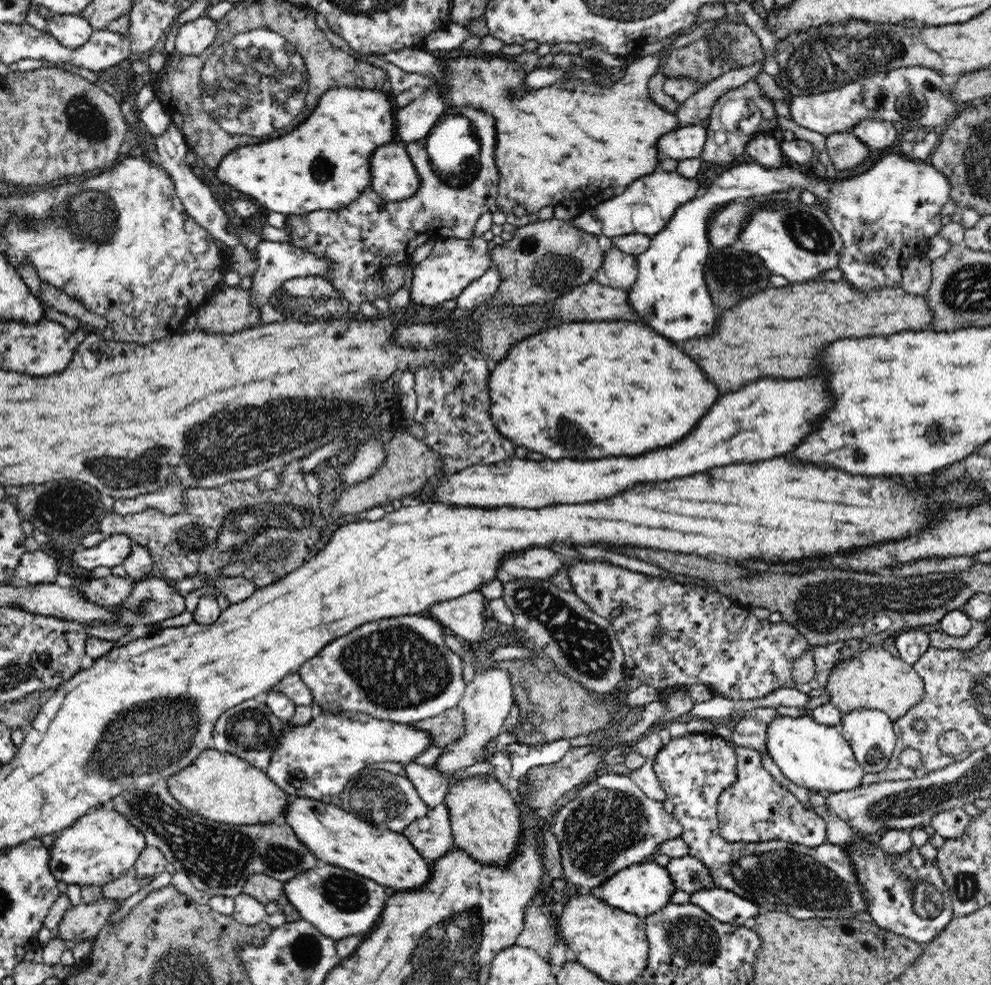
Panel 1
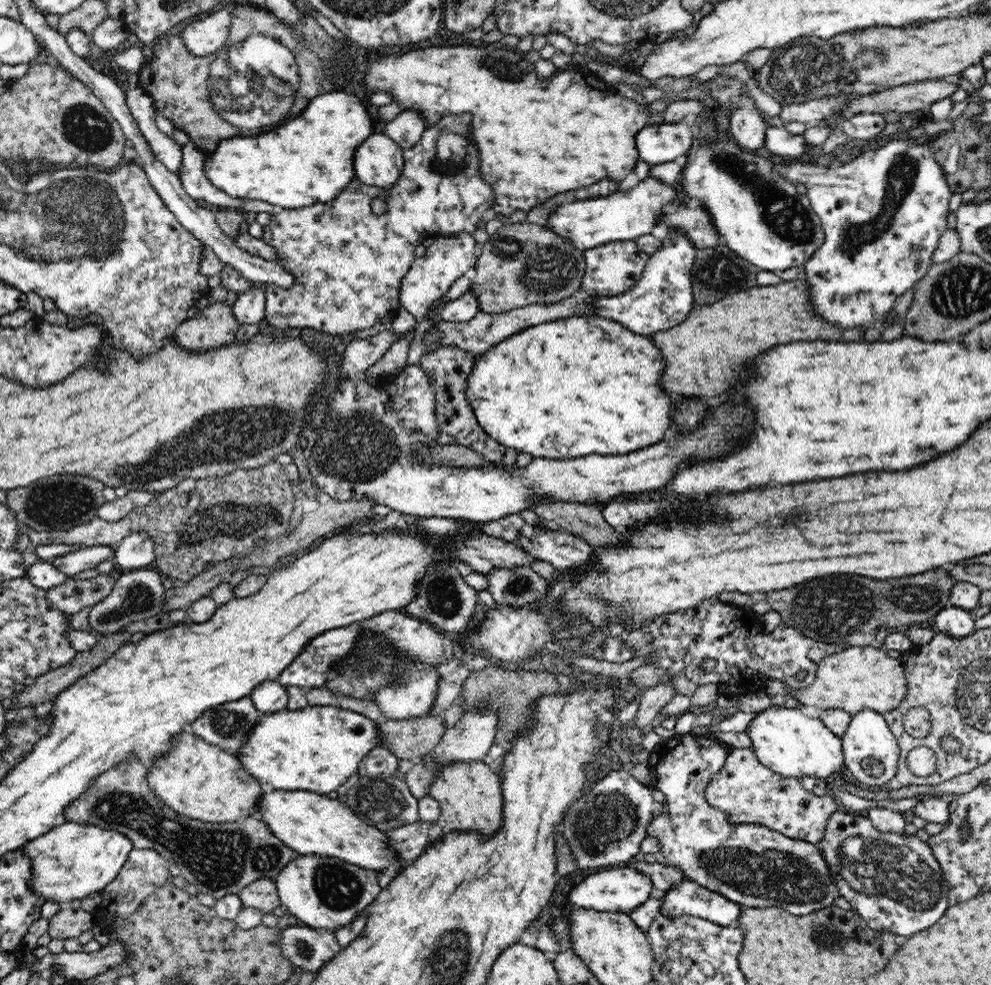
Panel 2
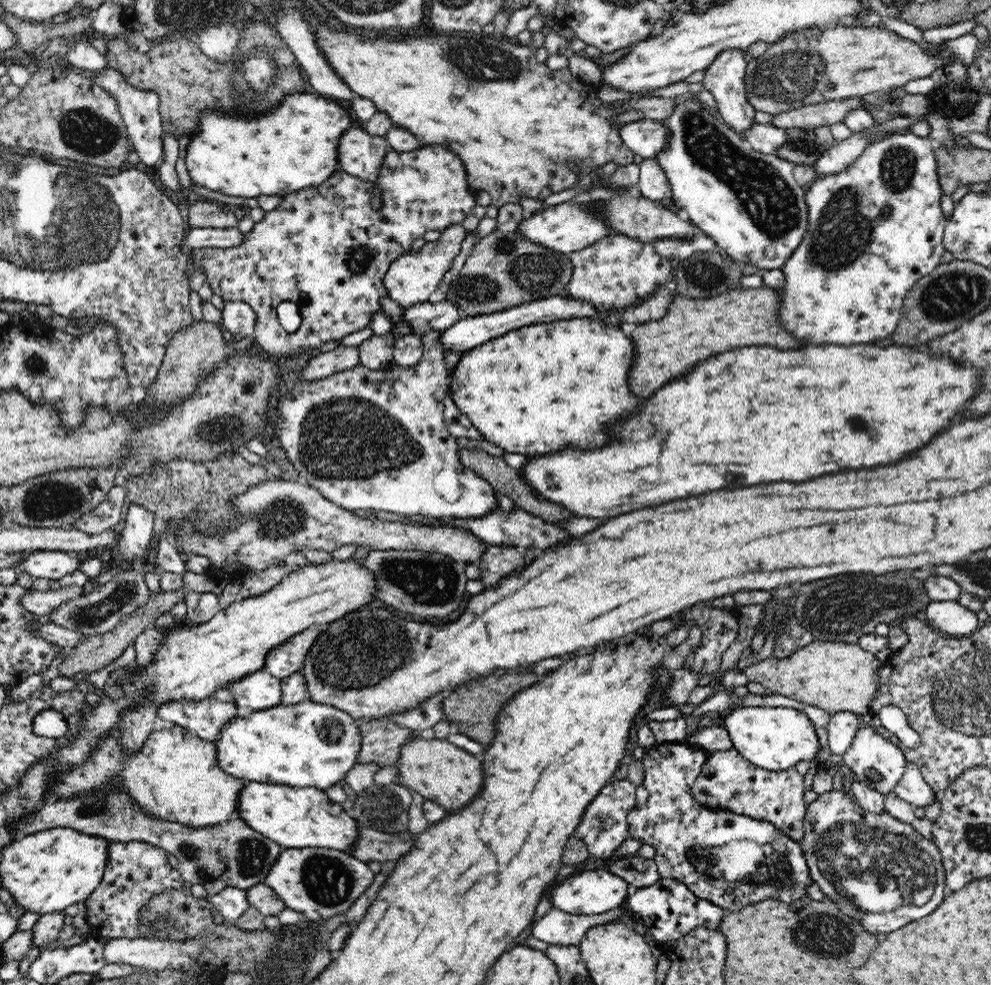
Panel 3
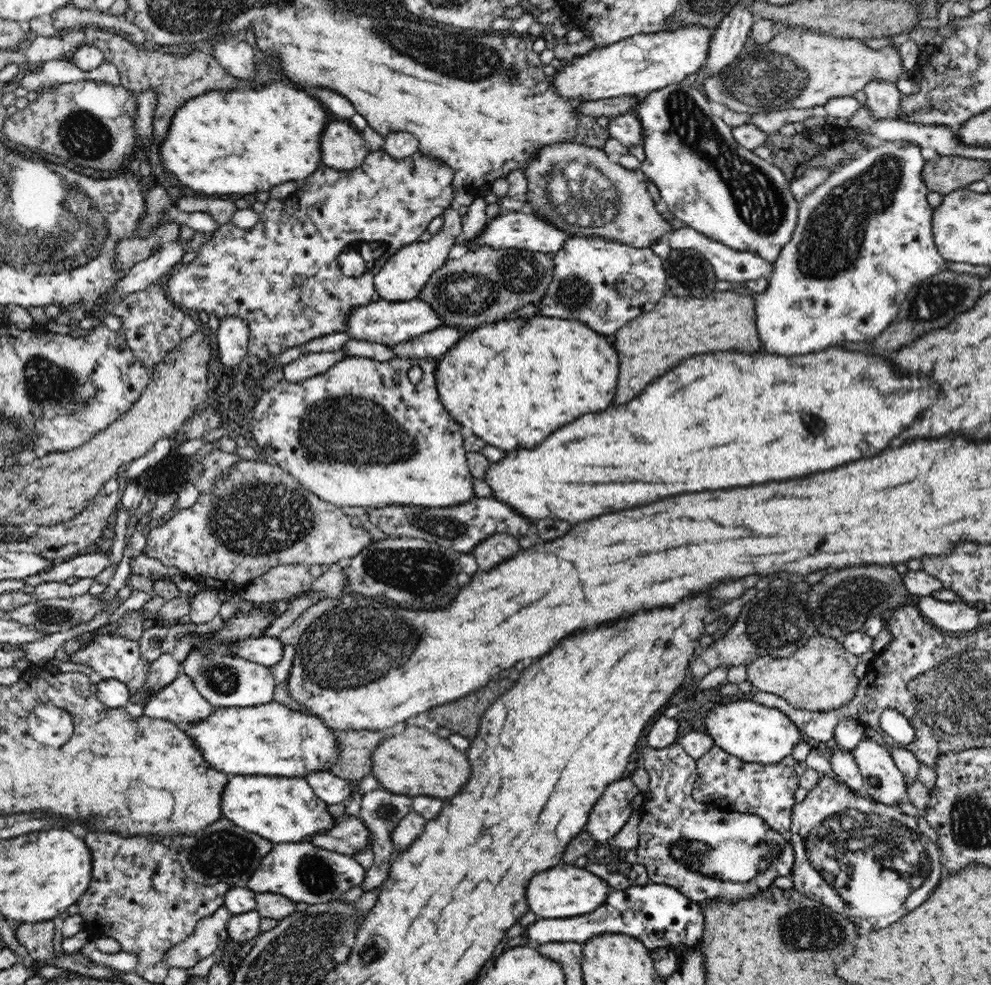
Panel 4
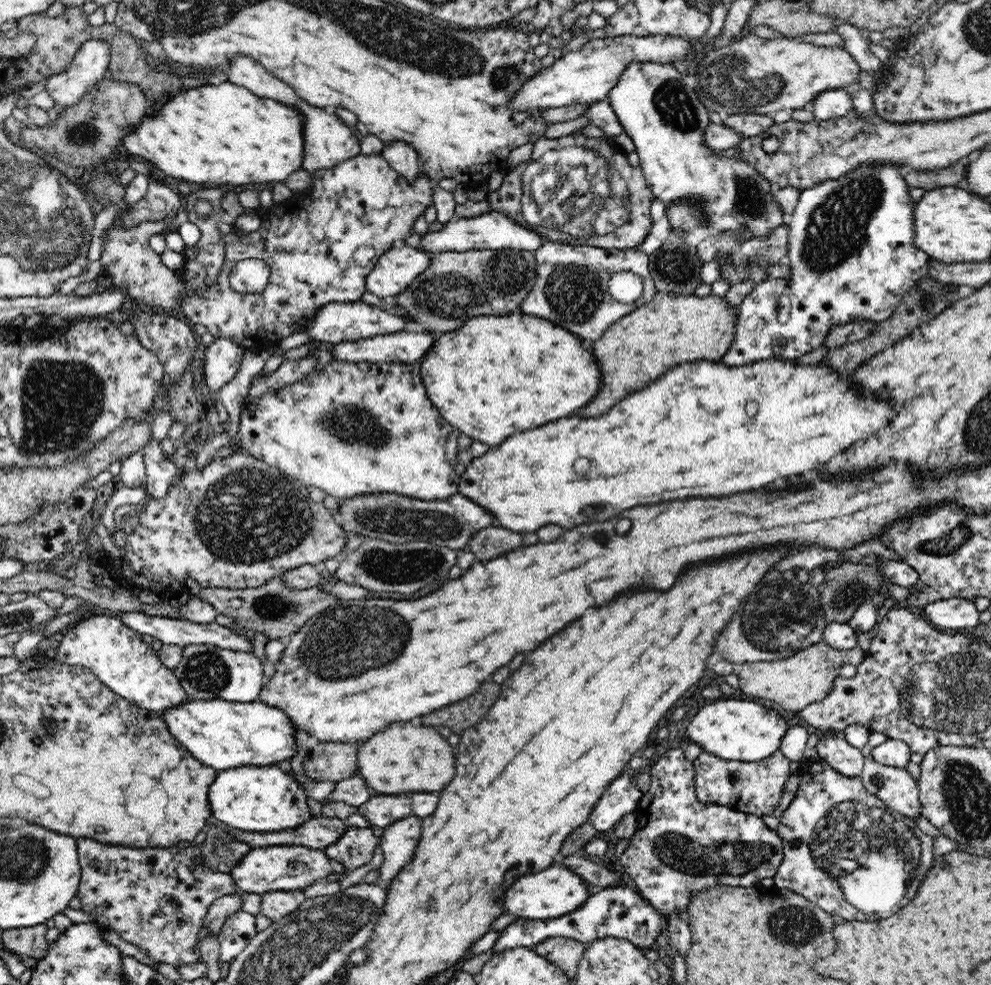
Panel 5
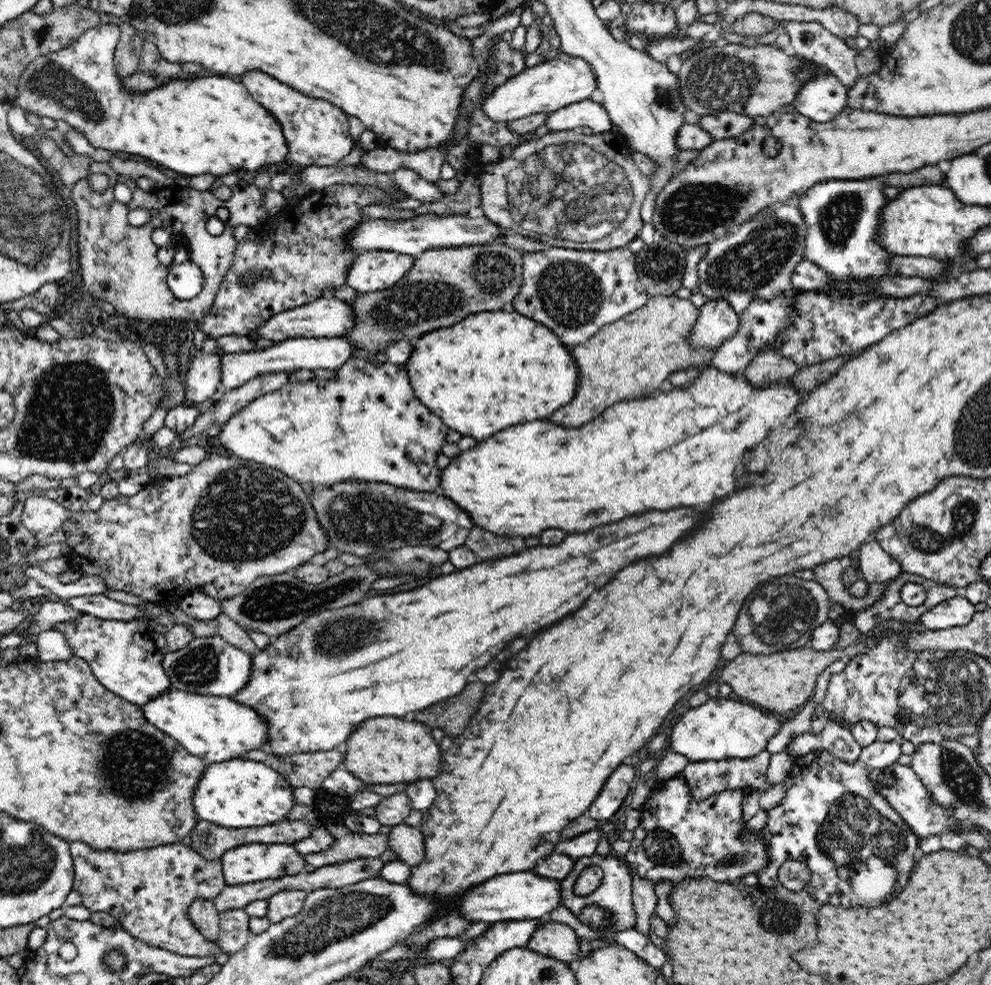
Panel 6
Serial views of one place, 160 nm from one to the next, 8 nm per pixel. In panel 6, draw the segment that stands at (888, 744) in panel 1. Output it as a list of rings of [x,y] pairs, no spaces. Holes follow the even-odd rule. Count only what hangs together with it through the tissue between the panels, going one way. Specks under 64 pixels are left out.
[[[895,762],[882,769],[870,769],[869,772],[874,788],[884,795],[889,805],[904,819],[908,829],[912,829],[916,838],[926,839],[942,832],[952,832],[959,836],[966,834],[967,825],[955,818],[950,806],[942,806],[939,802],[933,801],[927,786],[924,786],[910,765],[902,766]]]

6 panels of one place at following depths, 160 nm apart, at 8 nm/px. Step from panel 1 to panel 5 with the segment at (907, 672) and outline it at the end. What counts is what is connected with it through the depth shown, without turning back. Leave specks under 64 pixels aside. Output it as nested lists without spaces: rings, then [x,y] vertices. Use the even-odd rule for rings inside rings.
[[[824,642],[813,644],[808,648],[798,651],[796,654],[789,656],[788,658],[780,658],[773,661],[760,661],[760,662],[744,662],[741,666],[735,669],[736,675],[739,680],[739,692],[745,695],[745,698],[752,697],[764,698],[764,700],[772,701],[786,711],[799,712],[804,710],[810,704],[814,702],[819,702],[830,692],[832,688],[832,682],[836,676],[840,674],[840,668],[844,664],[854,664],[857,666],[864,660],[865,651],[861,648],[844,648],[844,650],[836,650]]]

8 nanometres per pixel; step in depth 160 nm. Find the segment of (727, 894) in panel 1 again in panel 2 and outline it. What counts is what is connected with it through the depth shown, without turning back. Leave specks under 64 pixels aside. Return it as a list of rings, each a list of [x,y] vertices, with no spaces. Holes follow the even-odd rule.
[[[684,879],[672,888],[664,890],[659,913],[666,917],[694,915],[719,925],[734,925],[742,908],[724,898],[720,893],[712,892]]]

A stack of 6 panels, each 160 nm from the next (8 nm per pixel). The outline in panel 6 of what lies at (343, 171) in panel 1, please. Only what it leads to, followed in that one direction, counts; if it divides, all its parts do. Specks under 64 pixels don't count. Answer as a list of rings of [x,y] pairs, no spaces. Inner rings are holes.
[[[101,25],[98,27],[90,28],[88,31],[84,32],[76,42],[73,42],[70,46],[56,50],[56,52],[50,52],[48,54],[40,55],[32,62],[28,62],[22,72],[20,72],[20,78],[17,79],[16,83],[13,83],[18,89],[16,96],[10,100],[11,106],[18,106],[24,109],[26,114],[35,114],[40,119],[50,118],[50,120],[64,120],[75,130],[82,133],[86,140],[94,148],[105,148],[106,150],[111,150],[112,152],[128,152],[131,155],[143,156],[144,158],[150,158],[154,162],[158,162],[160,166],[165,166],[174,170],[174,172],[179,174],[190,174],[190,176],[200,176],[200,174],[214,174],[214,176],[224,176],[224,174],[232,173],[232,170],[248,170],[250,175],[255,172],[266,168],[268,164],[282,164],[284,160],[287,159],[288,145],[284,140],[284,135],[282,134],[282,127],[276,121],[271,114],[268,114],[258,102],[252,100],[253,96],[247,91],[247,88],[243,85],[241,81],[234,81],[228,77],[220,76],[208,76],[206,78],[199,77],[196,80],[174,80],[170,81],[164,80],[160,83],[160,88],[152,88],[152,90],[146,90],[146,92],[131,92],[127,88],[123,87],[123,82],[121,77],[117,74],[115,67],[115,49],[116,42],[120,38],[120,30],[118,26],[114,25]]]

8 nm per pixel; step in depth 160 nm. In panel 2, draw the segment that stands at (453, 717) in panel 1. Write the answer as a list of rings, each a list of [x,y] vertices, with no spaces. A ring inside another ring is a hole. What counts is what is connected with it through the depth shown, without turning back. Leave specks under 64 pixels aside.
[[[443,718],[401,719],[378,723],[381,737],[379,747],[388,750],[401,760],[420,763],[424,755],[430,755],[445,734]]]

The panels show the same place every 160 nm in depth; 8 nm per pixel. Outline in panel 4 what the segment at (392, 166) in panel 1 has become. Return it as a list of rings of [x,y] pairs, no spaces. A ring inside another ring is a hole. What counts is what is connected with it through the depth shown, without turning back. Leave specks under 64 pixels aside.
[[[328,122],[322,134],[320,162],[336,170],[350,170],[364,162],[370,149],[361,133],[348,124]]]

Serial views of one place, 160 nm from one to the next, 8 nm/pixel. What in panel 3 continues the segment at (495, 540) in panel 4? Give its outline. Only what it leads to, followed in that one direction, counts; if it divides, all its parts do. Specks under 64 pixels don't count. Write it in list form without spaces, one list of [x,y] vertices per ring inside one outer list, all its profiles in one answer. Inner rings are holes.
[[[488,545],[477,565],[480,567],[480,580],[485,586],[494,586],[500,578],[525,565],[523,551],[516,546]]]

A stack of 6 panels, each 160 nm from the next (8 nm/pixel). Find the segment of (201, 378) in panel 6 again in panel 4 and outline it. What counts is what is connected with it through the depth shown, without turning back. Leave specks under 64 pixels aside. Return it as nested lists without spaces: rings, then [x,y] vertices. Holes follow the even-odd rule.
[[[228,317],[219,322],[216,331],[217,355],[224,367],[234,369],[250,359],[248,344],[248,325],[238,317]]]

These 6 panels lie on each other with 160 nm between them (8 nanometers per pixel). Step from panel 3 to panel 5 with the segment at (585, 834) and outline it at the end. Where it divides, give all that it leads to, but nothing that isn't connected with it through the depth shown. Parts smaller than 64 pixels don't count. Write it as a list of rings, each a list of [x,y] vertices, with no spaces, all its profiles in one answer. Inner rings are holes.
[[[625,771],[608,785],[594,805],[588,822],[595,826],[596,830],[606,832],[613,828],[614,824],[619,824],[625,814],[634,813],[642,795]]]

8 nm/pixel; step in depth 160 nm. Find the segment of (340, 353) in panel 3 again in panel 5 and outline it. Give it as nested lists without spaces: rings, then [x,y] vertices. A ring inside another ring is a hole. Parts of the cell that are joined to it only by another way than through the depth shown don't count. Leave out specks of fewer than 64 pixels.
[[[305,356],[300,360],[286,360],[280,364],[280,367],[272,372],[262,374],[260,372],[250,382],[248,390],[248,400],[256,399],[268,391],[282,389],[285,386],[294,384],[300,379],[313,372],[317,360]]]

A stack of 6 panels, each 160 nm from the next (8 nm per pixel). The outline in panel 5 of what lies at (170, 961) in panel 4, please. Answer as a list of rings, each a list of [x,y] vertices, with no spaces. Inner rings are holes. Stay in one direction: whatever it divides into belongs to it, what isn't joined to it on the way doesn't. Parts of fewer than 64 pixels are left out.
[[[241,890],[232,892],[232,894],[224,894],[209,906],[203,927],[199,932],[199,940],[202,940],[208,932],[219,934],[220,926],[226,922],[226,918],[242,908],[243,894]]]

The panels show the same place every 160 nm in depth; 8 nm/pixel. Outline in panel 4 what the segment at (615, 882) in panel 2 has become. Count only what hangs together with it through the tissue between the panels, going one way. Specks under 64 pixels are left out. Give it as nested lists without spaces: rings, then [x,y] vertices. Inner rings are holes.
[[[562,863],[536,874],[526,886],[526,905],[540,919],[559,919],[582,916],[592,912],[610,894],[610,885],[585,868]]]

